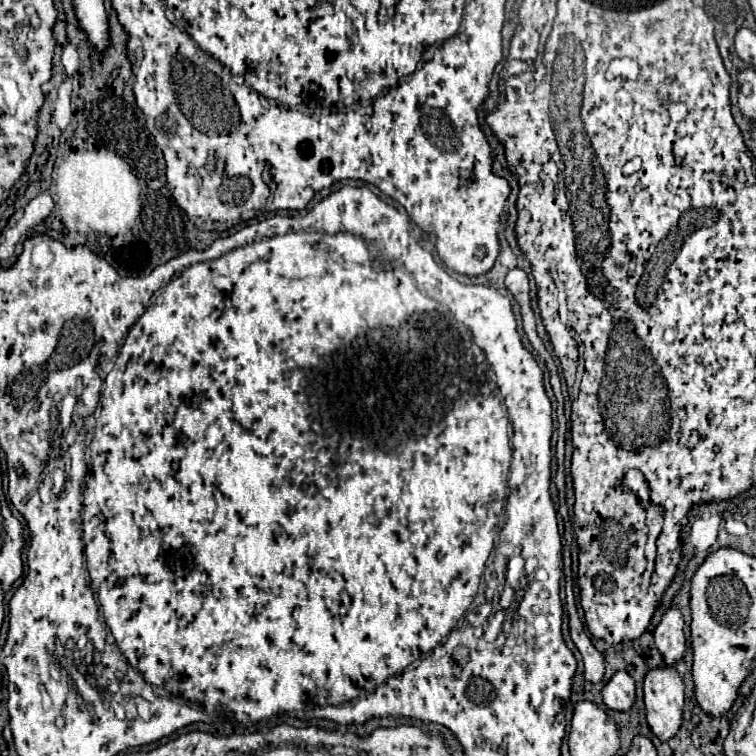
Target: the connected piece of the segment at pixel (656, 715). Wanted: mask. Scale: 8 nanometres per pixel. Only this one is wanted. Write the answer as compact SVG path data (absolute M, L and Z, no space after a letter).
M654 668L644 680L646 720L656 738L670 740L682 724L684 684L674 668Z

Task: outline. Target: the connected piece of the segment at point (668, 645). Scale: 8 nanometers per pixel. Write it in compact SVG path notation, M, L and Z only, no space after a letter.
M672 606L664 614L662 622L654 632L654 638L666 666L674 666L676 662L682 660L686 652L686 636L684 636L684 620L676 606Z

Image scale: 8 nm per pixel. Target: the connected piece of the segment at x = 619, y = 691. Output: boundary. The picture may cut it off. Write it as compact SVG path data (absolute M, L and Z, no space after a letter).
M624 670L616 672L612 680L604 686L602 698L610 710L618 710L618 712L630 710L636 698L636 686L632 676L628 676Z

